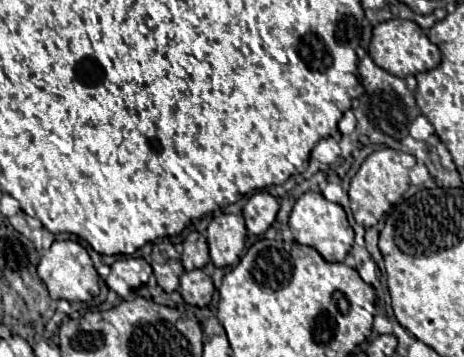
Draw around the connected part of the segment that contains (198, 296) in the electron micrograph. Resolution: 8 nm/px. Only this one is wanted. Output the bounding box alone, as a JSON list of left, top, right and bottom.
[178,269,214,307]

